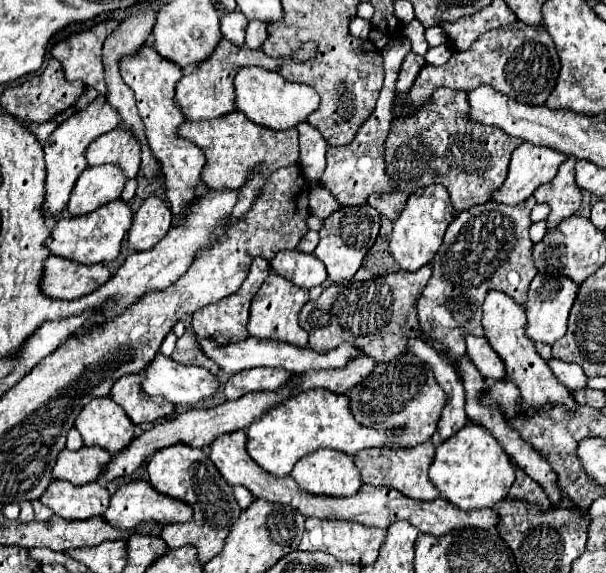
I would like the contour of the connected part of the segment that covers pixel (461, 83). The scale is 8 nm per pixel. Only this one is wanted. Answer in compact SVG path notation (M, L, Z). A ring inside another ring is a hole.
M518 20L516 24L502 26L502 28L482 34L466 52L452 54L452 58L444 66L424 66L420 70L414 86L408 90L408 96L414 100L414 108L402 110L396 102L394 114L396 116L414 114L416 110L420 110L420 106L424 102L428 102L432 92L442 86L452 88L452 90L470 92L480 84L488 84L494 90L498 90L510 98L516 98L518 102L542 106L556 86L558 70L560 70L560 60L558 60L554 42L552 42L550 34L544 30L544 26L530 28Z

